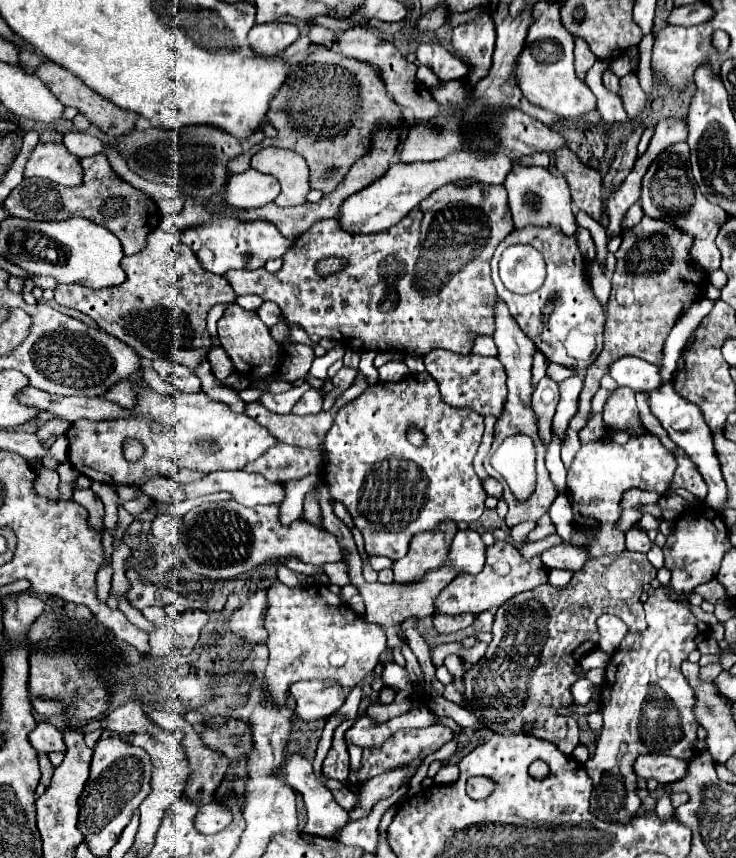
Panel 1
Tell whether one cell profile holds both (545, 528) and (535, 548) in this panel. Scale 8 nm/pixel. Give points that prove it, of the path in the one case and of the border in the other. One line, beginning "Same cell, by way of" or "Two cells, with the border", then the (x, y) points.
Two cells, with the border (527, 540), (538, 542), (542, 539), (548, 538), (549, 536), (556, 534)

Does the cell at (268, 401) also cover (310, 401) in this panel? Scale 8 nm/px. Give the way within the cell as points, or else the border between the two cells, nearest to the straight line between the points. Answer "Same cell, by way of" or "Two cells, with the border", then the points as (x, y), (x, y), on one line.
Two cells, with the border (292, 413), (294, 405), (297, 403), (297, 400), (299, 400), (299, 398), (306, 391), (309, 391), (311, 388)

